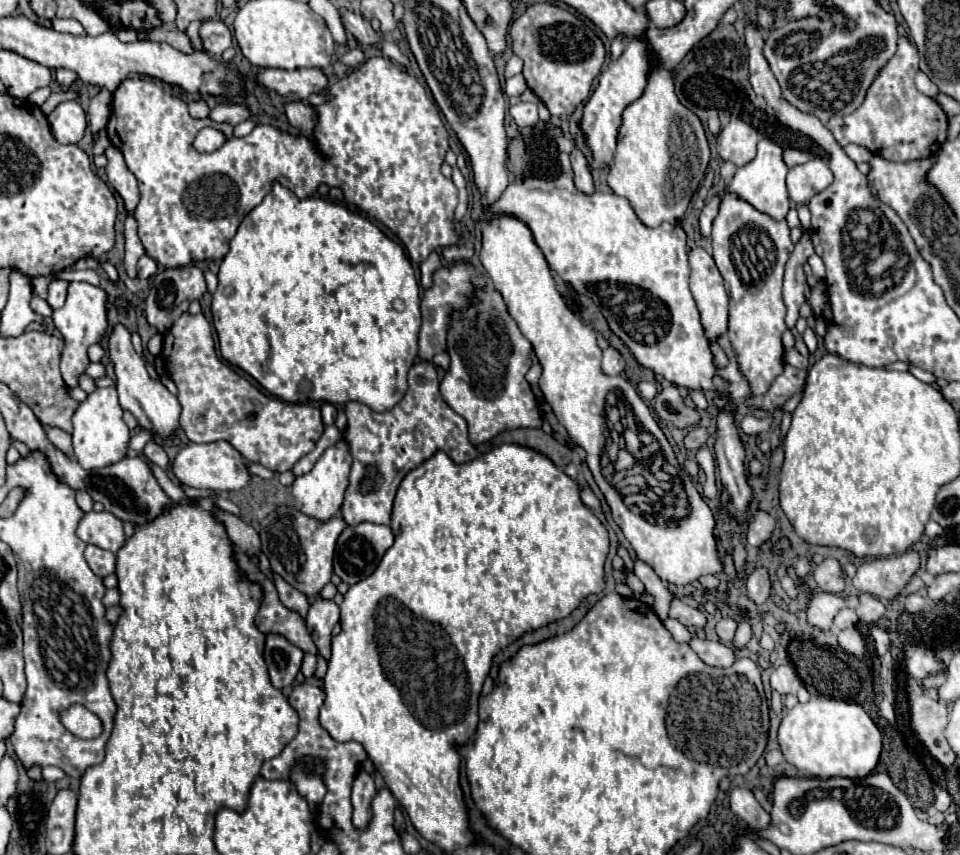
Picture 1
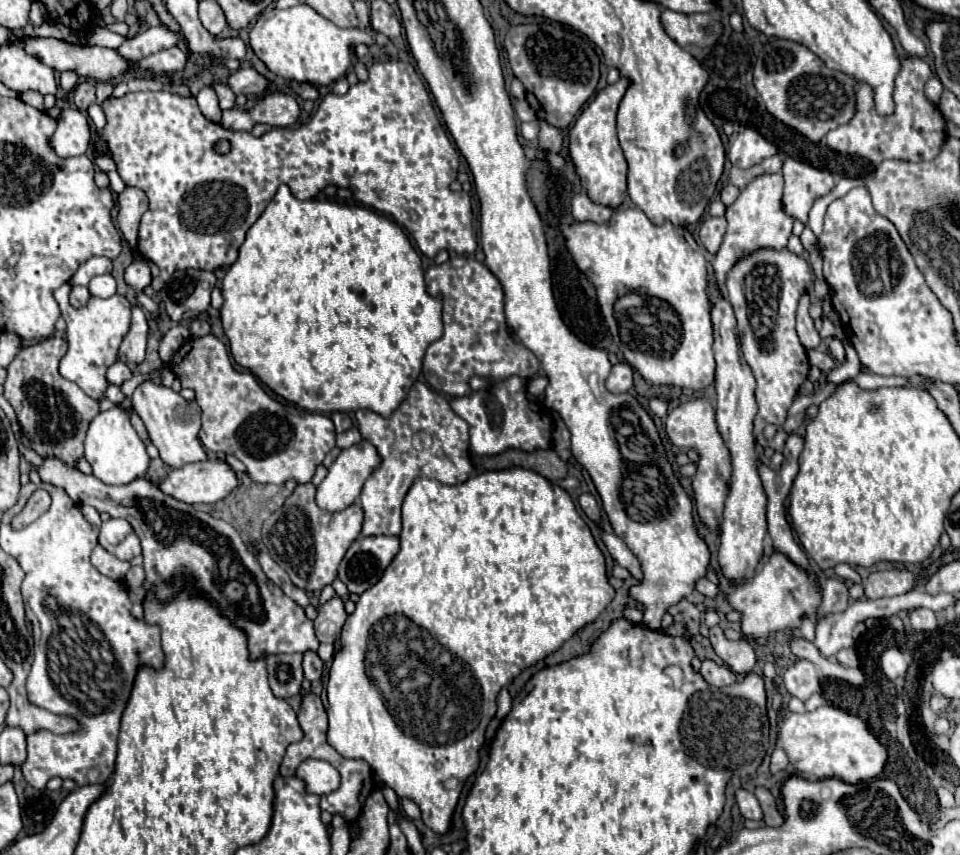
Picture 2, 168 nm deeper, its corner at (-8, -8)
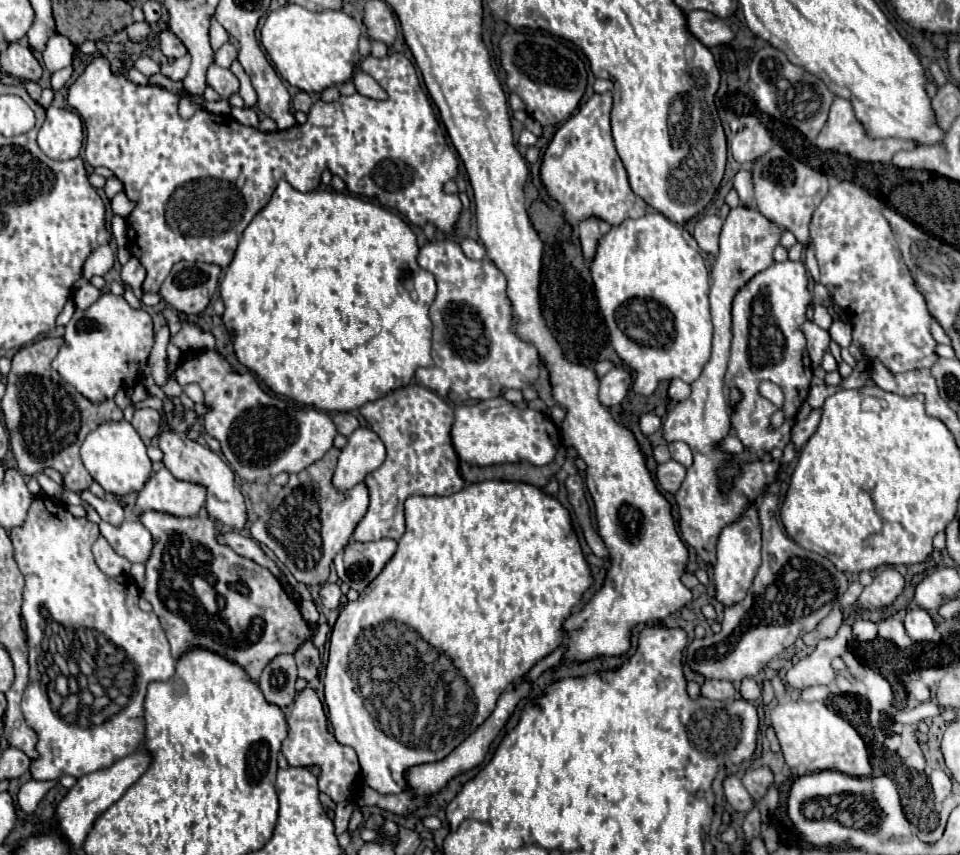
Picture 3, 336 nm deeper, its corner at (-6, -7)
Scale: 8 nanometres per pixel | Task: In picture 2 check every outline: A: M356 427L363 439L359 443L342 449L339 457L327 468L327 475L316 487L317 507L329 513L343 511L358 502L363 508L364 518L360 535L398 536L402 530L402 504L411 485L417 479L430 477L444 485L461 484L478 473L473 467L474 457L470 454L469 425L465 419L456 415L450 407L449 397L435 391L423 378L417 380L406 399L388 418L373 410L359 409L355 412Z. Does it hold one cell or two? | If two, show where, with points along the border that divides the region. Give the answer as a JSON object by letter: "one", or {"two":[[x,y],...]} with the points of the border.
{"A":{"two":[[363,439],[365,438],[374,446],[379,461],[362,484],[357,501]]}}

